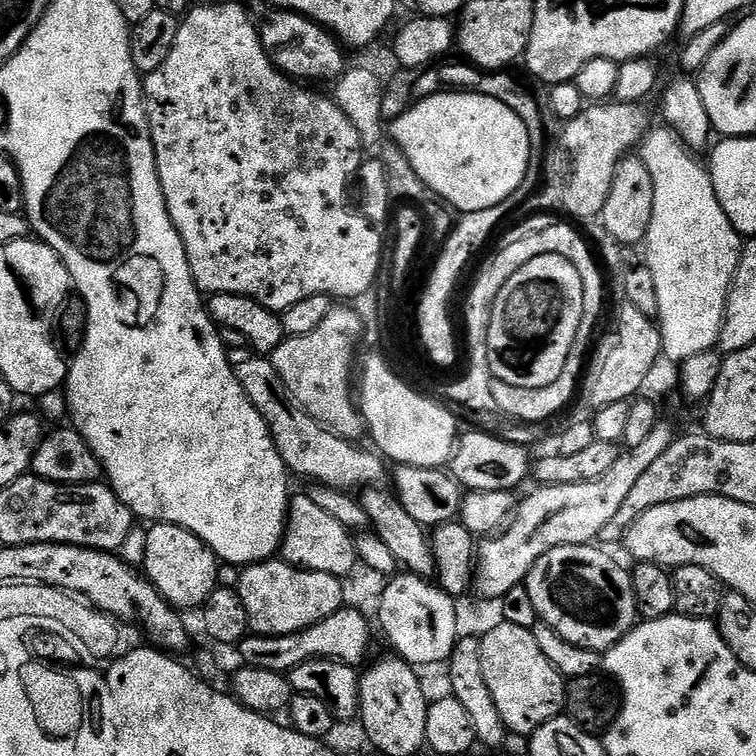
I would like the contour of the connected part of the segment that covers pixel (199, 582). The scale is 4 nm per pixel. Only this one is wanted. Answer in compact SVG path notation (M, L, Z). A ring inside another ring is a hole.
M153 523L147 529L147 533L146 554L142 565L147 579L151 580L152 585L159 590L160 595L173 608L177 610L185 610L184 608L199 609L204 601L208 599L209 594L218 586L218 580L216 580L216 567L218 567L216 555L197 536L190 534L185 528L179 528L173 524Z

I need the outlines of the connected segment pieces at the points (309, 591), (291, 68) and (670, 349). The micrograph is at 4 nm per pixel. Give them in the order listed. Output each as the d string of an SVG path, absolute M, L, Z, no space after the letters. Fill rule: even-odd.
M283 558L249 564L243 569L238 583L242 606L246 606L248 627L257 636L286 636L306 630L322 618L330 618L345 607L342 580L339 576L307 572L286 563Z
M271 10L258 16L260 29L260 41L268 51L268 56L273 64L284 73L300 82L312 82L308 80L335 81L346 71L344 64L345 49L341 47L335 36L326 28L315 24L299 12L287 10Z
M667 126L649 131L638 148L638 155L650 170L650 182L654 182L654 210L650 214L650 226L644 235L643 259L650 274L654 274L654 286L658 290L658 327L665 357L683 362L703 352L713 351L720 339L724 325L724 307L734 274L740 265L742 237L726 218L714 190L711 171L699 164L697 157L680 143L680 137Z

